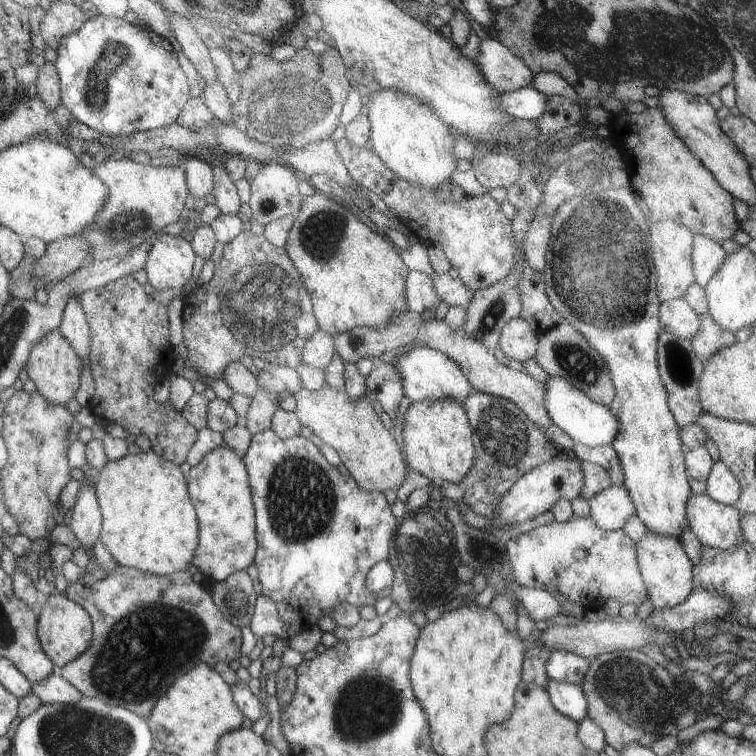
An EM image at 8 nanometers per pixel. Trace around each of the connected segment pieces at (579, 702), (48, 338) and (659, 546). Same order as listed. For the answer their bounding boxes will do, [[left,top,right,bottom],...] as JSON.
[[545,678,588,723],[26,330,80,407],[637,530,694,610]]

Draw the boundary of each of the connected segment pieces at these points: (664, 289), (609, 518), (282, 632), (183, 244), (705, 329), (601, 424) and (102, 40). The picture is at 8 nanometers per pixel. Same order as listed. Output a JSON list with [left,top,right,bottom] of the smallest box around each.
[[650,218,697,302],[588,486,636,531],[249,595,288,639],[144,234,196,290],[691,317,737,361],[545,376,619,448],[55,14,190,141]]

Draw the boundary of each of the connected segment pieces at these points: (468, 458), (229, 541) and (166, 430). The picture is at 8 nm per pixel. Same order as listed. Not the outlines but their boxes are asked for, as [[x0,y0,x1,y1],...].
[[403,398,475,484],[189,445,258,581],[76,275,197,465]]

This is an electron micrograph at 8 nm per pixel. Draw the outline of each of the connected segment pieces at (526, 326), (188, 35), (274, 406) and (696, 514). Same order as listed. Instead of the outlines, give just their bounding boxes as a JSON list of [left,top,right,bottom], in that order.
[[498,316,540,363],[171,14,219,85],[243,388,278,435],[686,493,743,550]]

